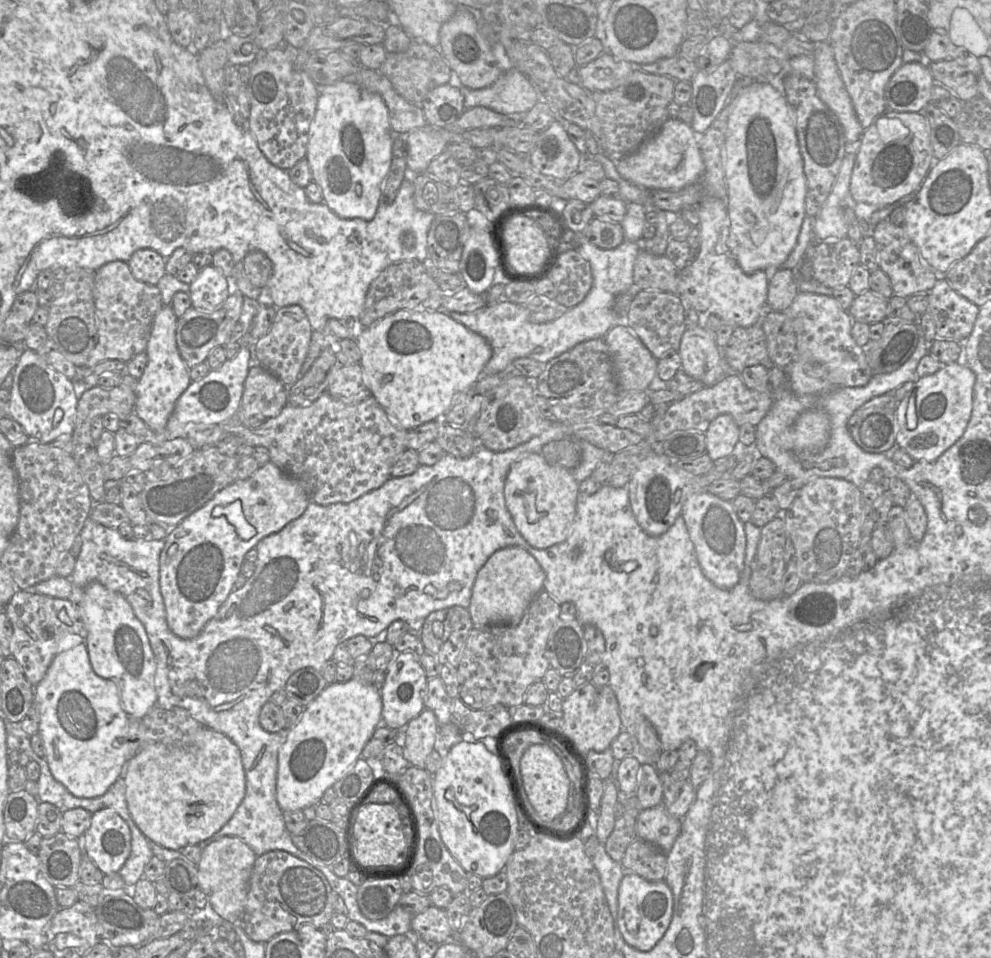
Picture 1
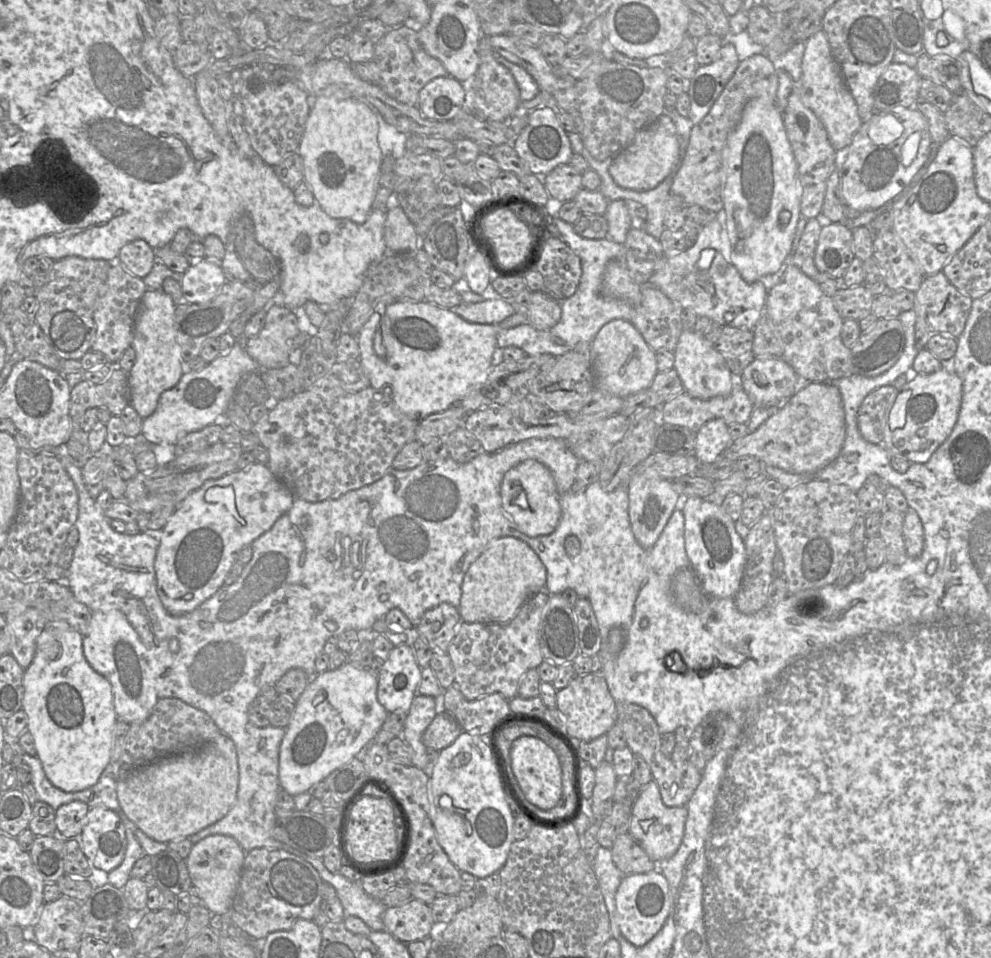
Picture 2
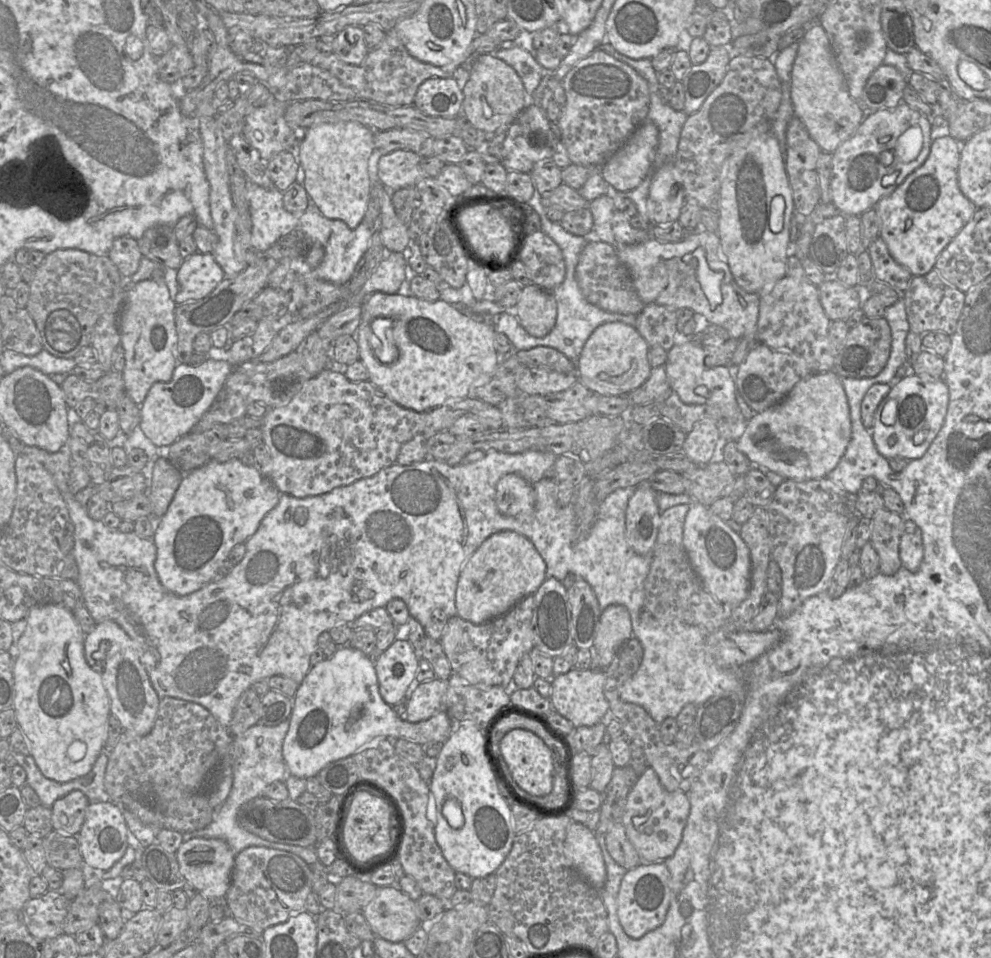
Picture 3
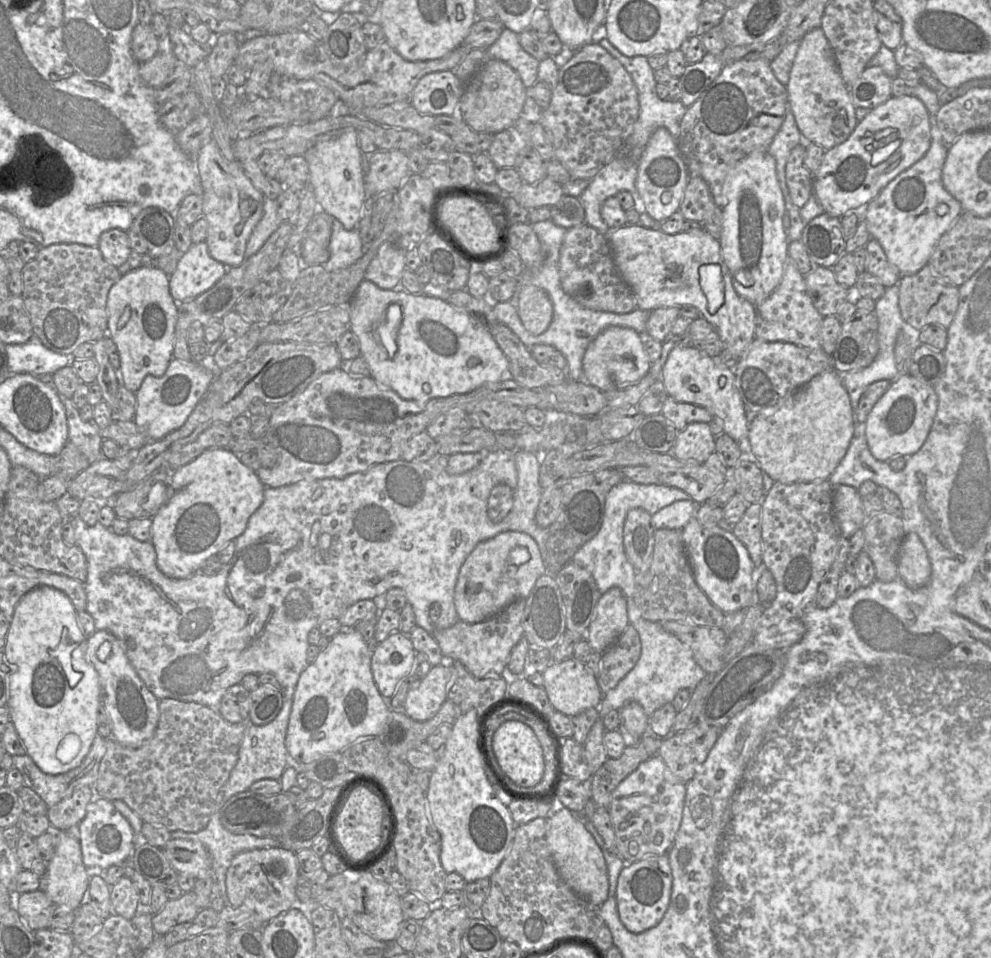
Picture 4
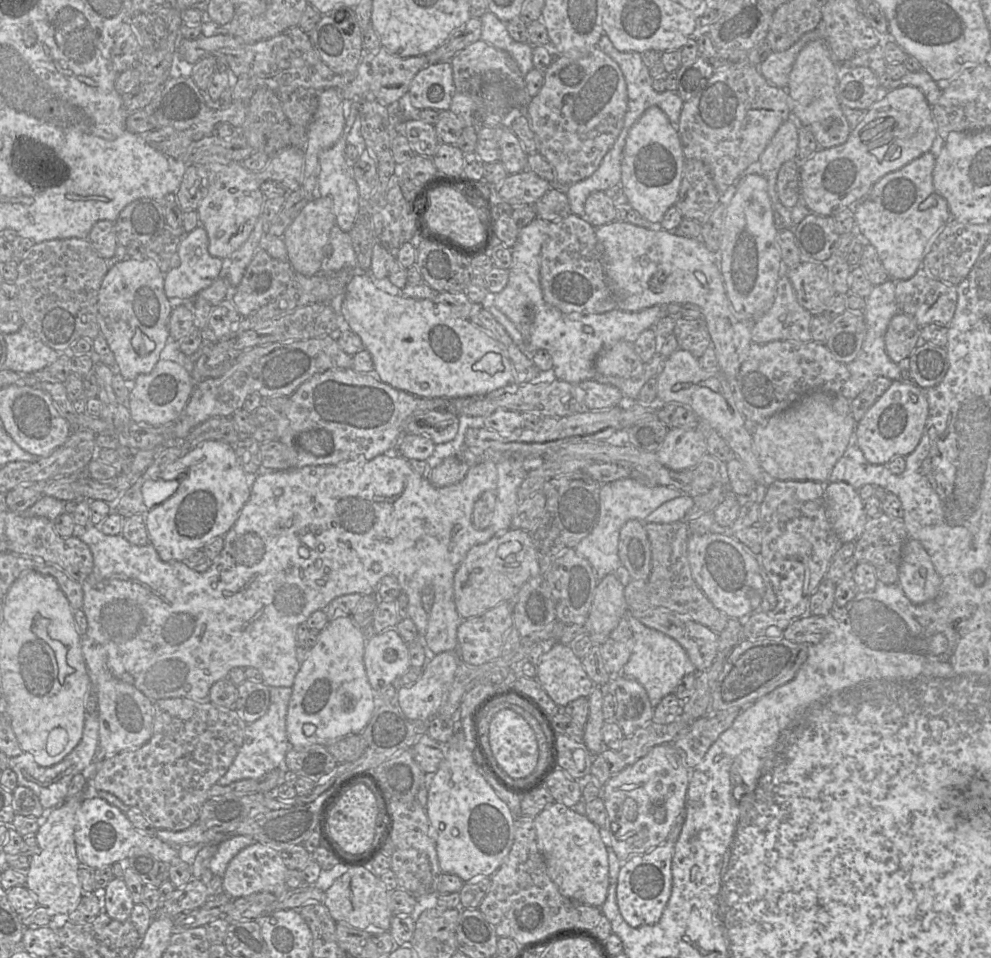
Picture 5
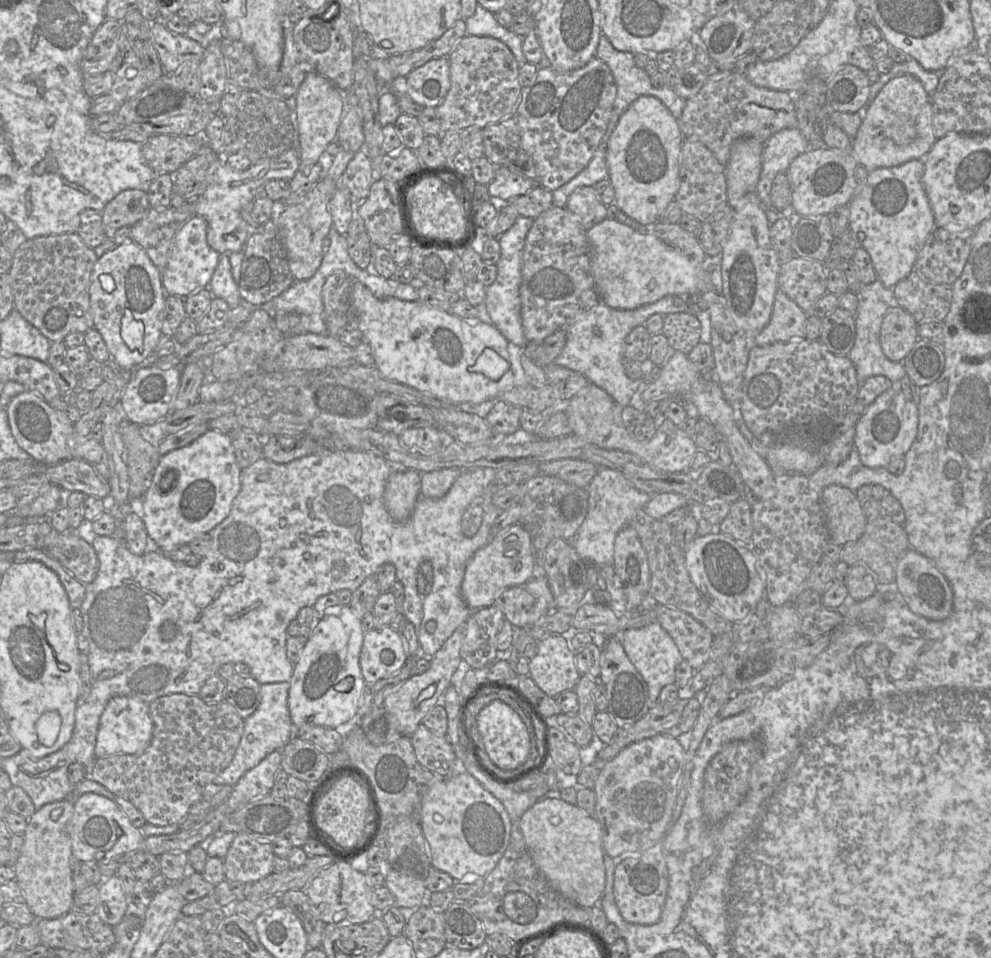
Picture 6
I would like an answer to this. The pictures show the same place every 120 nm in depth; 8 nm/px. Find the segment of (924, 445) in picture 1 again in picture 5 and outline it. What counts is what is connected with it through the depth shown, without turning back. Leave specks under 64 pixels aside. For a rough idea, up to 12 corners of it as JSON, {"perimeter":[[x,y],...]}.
{"perimeter":[[892,380],[856,423],[871,464],[913,452],[929,415],[924,389]]}

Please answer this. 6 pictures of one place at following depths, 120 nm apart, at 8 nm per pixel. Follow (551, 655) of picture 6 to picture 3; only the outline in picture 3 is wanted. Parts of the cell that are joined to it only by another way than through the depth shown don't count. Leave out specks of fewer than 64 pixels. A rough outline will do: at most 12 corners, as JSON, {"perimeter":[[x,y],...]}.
{"perimeter":[[604,672],[551,679],[552,708],[574,728],[606,721]]}

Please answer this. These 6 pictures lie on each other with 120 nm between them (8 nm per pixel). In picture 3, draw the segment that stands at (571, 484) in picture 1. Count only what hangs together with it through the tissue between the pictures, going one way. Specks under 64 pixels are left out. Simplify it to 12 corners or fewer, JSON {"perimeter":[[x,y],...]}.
{"perimeter":[[514,473],[496,485],[505,516],[531,518],[533,485]]}

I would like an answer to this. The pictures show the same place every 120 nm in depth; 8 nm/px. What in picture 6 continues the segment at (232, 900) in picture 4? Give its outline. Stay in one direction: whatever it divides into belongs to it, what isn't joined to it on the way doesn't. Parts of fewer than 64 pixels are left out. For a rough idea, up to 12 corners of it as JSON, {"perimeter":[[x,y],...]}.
{"perimeter":[[237,833],[225,880],[252,884],[274,872],[272,843]]}

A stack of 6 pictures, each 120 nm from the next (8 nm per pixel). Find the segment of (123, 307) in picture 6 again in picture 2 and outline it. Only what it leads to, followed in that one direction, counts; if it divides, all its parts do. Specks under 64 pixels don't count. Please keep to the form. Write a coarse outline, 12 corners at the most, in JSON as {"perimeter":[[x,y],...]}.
{"perimeter":[[147,290],[135,319],[130,404],[143,419],[184,373],[176,304]]}

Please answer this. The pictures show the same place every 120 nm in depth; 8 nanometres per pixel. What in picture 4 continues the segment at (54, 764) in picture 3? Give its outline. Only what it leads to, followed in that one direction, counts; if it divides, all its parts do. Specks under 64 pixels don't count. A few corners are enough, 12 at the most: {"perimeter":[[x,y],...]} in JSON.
{"perimeter":[[62,591],[15,607],[10,721],[40,770],[78,767],[99,676]]}

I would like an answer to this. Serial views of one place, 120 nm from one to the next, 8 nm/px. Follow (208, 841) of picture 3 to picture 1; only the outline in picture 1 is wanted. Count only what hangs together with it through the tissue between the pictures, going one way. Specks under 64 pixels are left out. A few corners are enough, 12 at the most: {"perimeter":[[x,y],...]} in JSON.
{"perimeter":[[235,836],[202,849],[201,890],[232,924],[243,914],[256,857]]}

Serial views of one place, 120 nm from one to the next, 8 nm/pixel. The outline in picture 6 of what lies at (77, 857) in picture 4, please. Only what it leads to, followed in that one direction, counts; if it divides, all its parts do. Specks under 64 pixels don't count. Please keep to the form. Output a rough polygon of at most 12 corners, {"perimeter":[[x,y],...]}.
{"perimeter":[[74,801],[28,819],[13,868],[36,918],[71,911]]}

